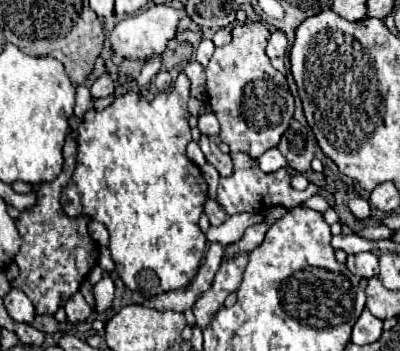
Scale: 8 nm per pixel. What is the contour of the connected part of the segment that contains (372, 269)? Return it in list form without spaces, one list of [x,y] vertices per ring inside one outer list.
[[[358,253],[356,255],[356,275],[370,279],[378,275],[378,255],[376,253]]]

